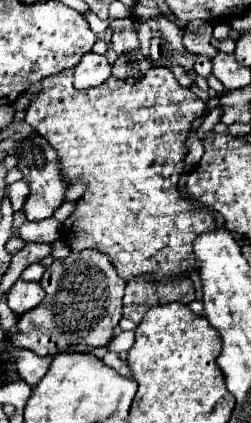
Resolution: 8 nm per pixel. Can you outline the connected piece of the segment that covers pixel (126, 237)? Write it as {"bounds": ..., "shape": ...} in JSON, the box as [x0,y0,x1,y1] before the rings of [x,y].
{"bounds":[25,66,217,282],"shape":[[[153,66],[137,84],[127,84],[111,76],[103,86],[75,90],[73,70],[63,70],[53,78],[41,80],[41,84],[43,90],[27,108],[25,120],[57,150],[65,178],[71,184],[87,184],[87,192],[67,224],[65,240],[71,250],[93,248],[107,254],[125,282],[137,276],[153,276],[157,282],[169,282],[197,270],[193,240],[197,234],[213,232],[217,226],[209,210],[181,196],[179,176],[187,156],[185,140],[193,128],[193,120],[205,114],[205,102],[189,88],[183,88],[165,66]]]}

